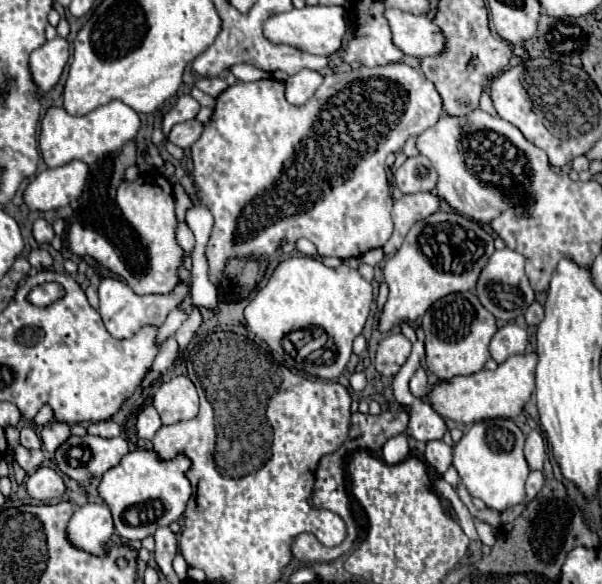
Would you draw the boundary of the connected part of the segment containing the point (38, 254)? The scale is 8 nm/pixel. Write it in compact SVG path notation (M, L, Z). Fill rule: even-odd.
M41 247L33 249L33 251L27 255L27 261L29 261L29 263L31 263L31 267L33 267L33 269L37 269L37 271L47 269L47 267L51 267L51 263L53 263L51 255L49 255L45 249L41 249Z

